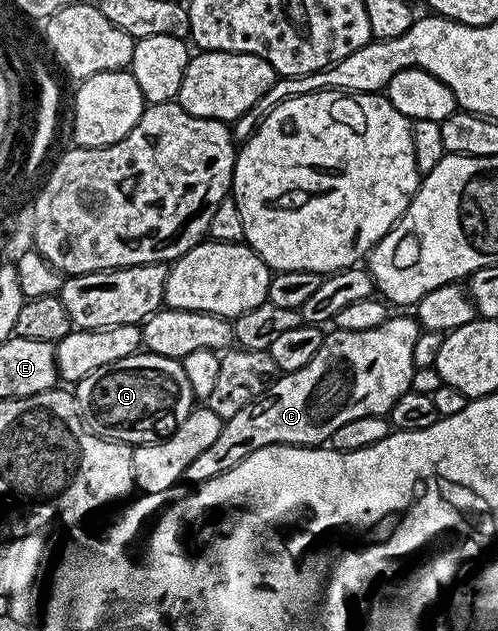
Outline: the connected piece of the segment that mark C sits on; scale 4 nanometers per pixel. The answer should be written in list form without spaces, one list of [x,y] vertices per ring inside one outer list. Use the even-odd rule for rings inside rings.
[[[390,316],[379,328],[367,328],[367,332],[343,332],[333,328],[325,334],[323,344],[303,368],[282,373],[272,388],[262,394],[247,408],[235,412],[235,416],[224,419],[219,437],[208,446],[189,467],[184,481],[189,484],[206,482],[242,462],[251,452],[268,446],[320,446],[328,443],[330,436],[342,424],[350,420],[359,420],[359,416],[385,416],[399,400],[399,396],[411,389],[411,376],[414,372],[413,349],[415,340],[422,329],[416,317],[397,318]]]

